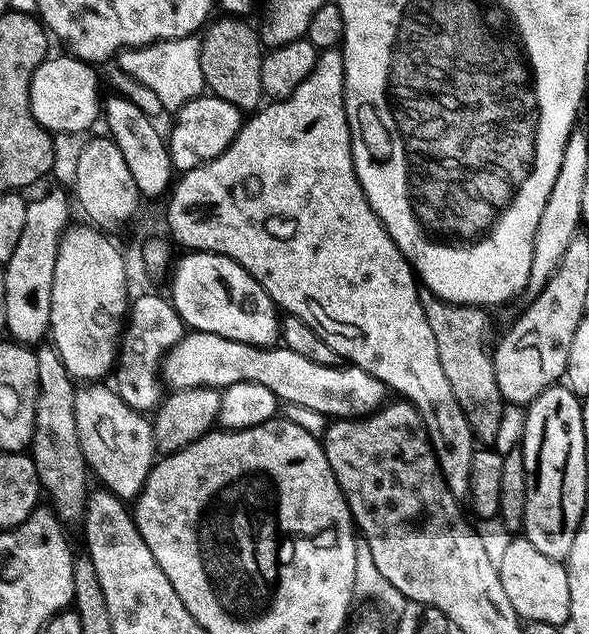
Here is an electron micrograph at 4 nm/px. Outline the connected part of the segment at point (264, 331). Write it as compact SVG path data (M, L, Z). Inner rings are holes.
M187 252L173 262L168 300L180 315L183 326L196 333L211 333L236 343L274 347L280 341L280 313L274 301L232 259L219 253Z

